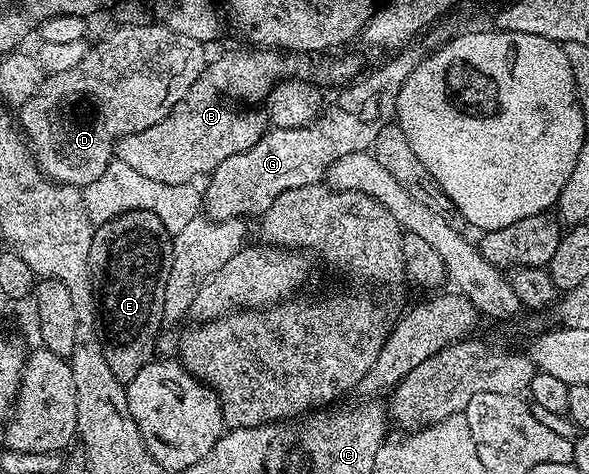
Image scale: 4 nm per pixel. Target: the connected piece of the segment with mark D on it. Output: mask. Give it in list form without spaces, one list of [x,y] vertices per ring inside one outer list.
[[[153,21],[141,27],[117,26],[115,30],[105,43],[93,46],[88,55],[74,65],[74,69],[48,75],[36,96],[19,108],[20,129],[36,157],[36,164],[56,183],[83,189],[90,185],[90,181],[98,181],[114,161],[116,144],[128,135],[150,129],[150,125],[158,125],[158,121],[167,117],[184,100],[190,87],[204,72],[205,44],[164,26],[163,22]]]

